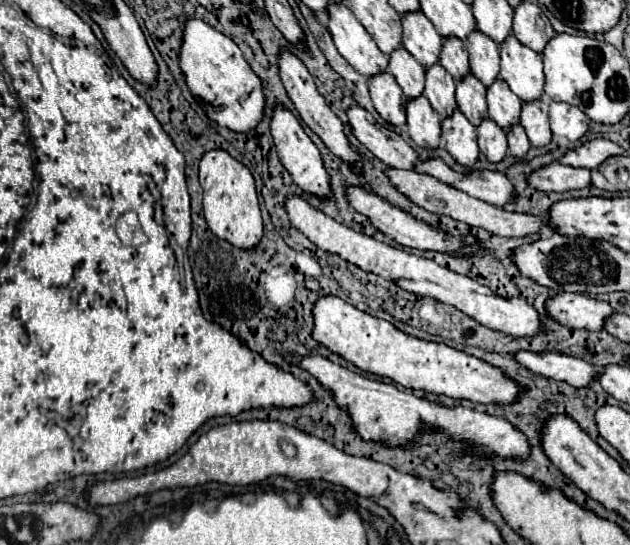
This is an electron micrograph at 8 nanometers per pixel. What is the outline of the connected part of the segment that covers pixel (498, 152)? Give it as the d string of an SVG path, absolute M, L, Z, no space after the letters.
M484 117L480 125L476 127L478 133L478 145L484 157L492 163L498 163L506 157L508 145L506 145L506 131L498 127L490 117Z

